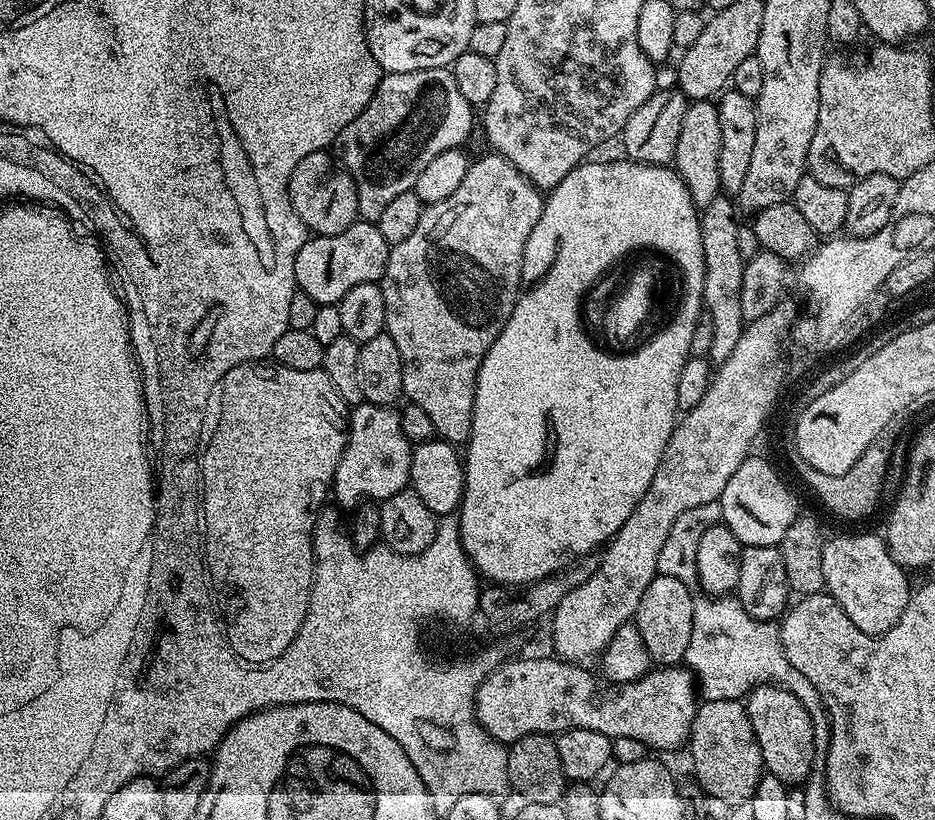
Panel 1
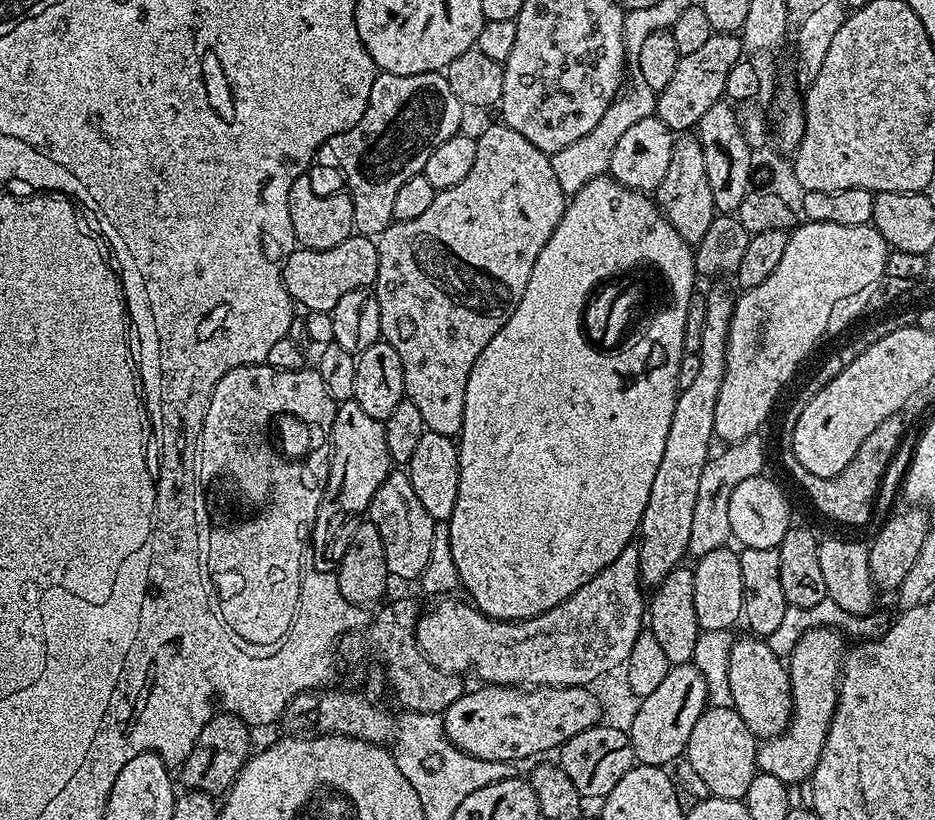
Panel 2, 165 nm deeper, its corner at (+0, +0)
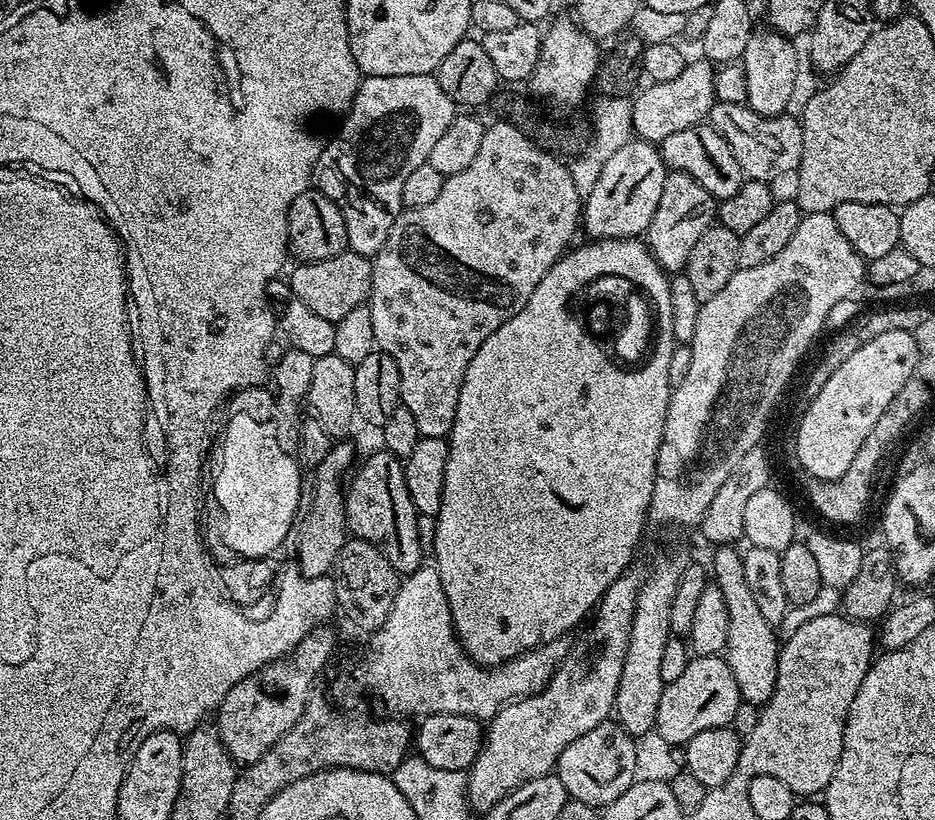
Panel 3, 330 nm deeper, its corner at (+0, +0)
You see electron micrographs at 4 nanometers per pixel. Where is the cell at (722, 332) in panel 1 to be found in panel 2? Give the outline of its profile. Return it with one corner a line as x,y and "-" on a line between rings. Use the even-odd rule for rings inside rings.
724,288
707,289
702,346
695,353
698,374
691,386
679,389
670,430
666,430
666,450
662,450
662,462
658,462
658,474
654,474
650,498
646,498
646,510
638,529
640,578
648,586
662,583
666,574
683,561
680,559
688,556
694,506
698,502
698,482
702,482
702,470
710,459
708,447
714,444
714,410
718,410
718,390
722,390
722,378
726,374
726,350
735,305
733,293

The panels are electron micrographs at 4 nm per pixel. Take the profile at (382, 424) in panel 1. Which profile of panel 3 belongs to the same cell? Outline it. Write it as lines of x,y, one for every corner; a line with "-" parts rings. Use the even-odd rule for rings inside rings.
336,442
331,445
322,458
322,462
314,470
316,489
312,492
312,505
304,516
304,525
300,528
300,545
296,548
295,559
300,565
300,573
310,578
327,576
331,573
342,546
350,539
348,523
346,522
346,506
344,494
346,481
357,463
358,455
348,442

